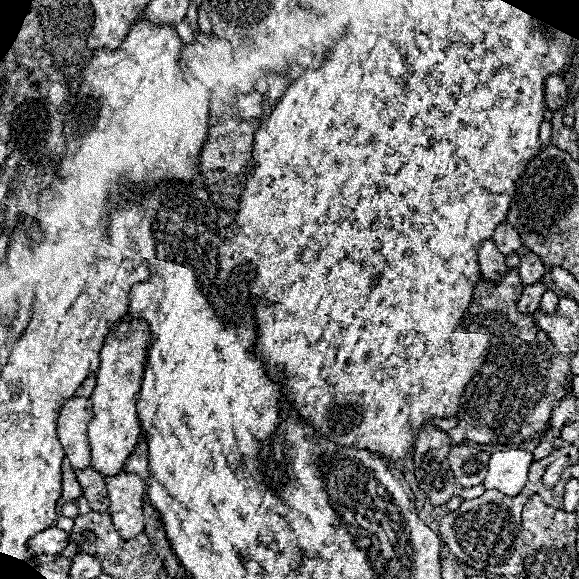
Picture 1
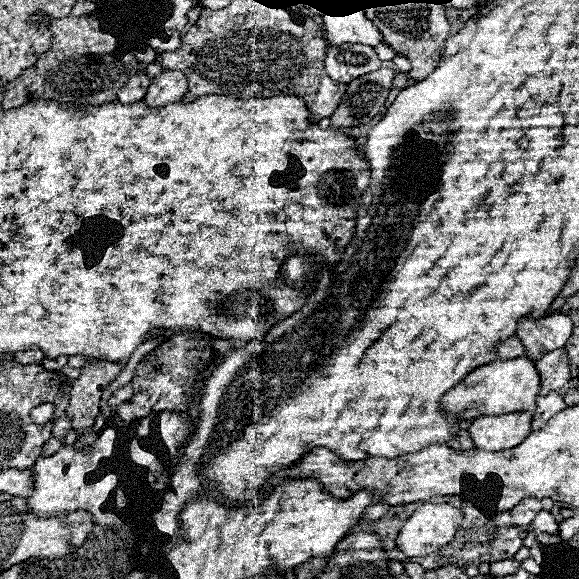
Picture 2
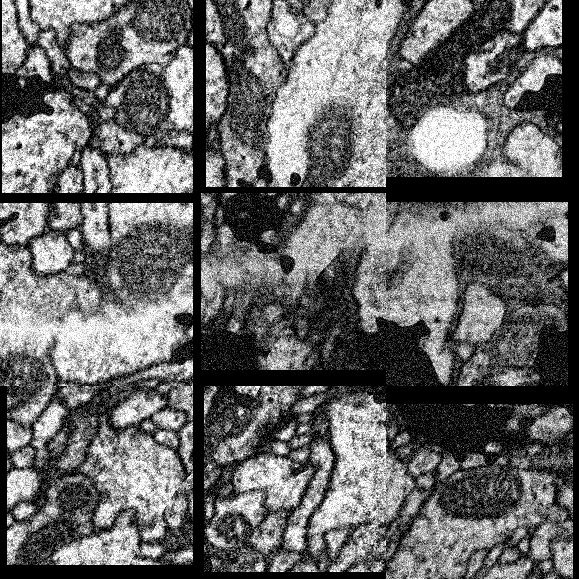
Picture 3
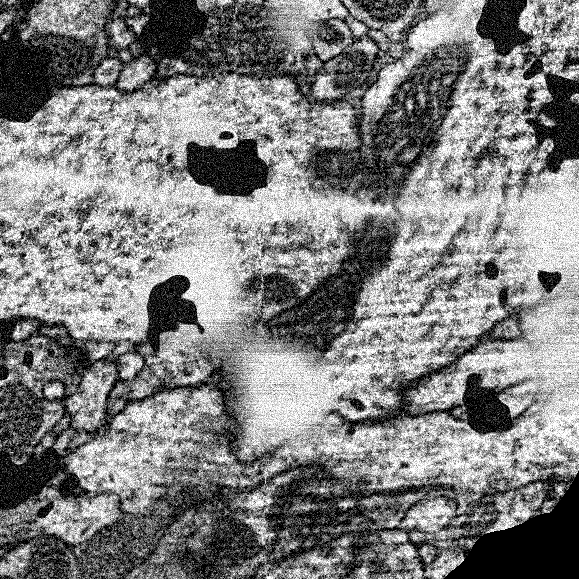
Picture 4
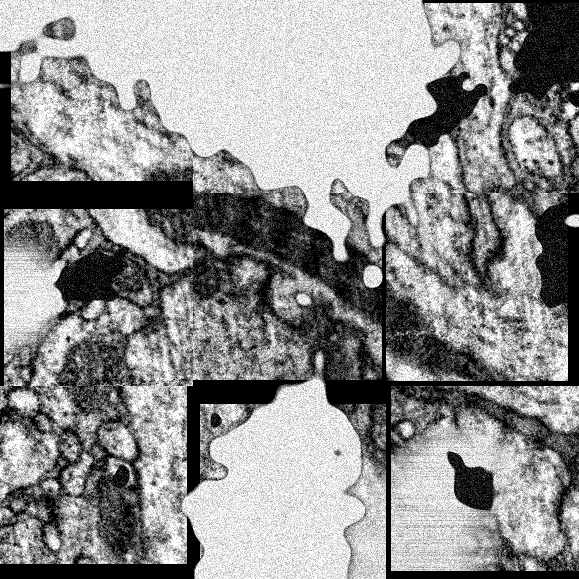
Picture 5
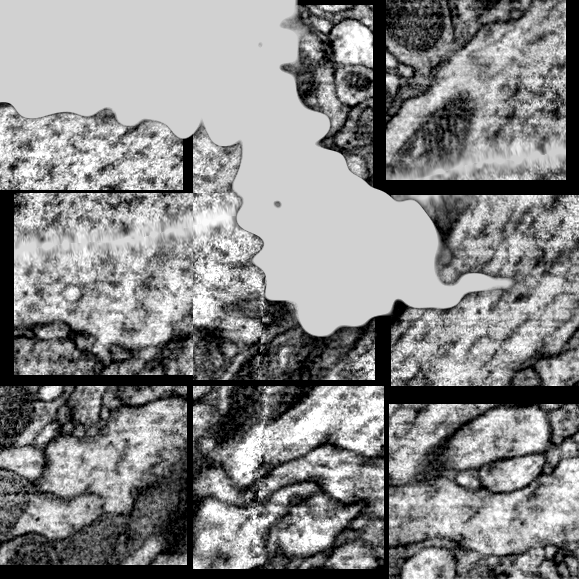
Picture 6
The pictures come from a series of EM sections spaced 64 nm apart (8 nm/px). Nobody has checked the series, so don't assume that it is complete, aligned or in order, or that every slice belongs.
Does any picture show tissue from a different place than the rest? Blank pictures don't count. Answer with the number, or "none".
3

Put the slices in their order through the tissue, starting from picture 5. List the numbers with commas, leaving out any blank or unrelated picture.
5, 2, 6, 4, 1

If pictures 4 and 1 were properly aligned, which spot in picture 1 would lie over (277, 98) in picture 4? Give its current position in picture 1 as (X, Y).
(441, 391)

